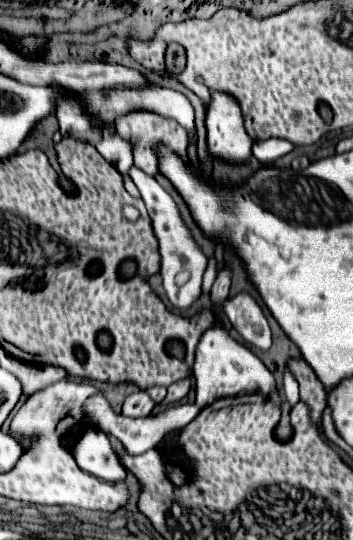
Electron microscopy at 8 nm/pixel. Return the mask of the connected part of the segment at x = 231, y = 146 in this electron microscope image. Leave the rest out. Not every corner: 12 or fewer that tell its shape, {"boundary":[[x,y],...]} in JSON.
{"boundary":[[212,92],[206,112],[214,158],[244,162],[252,138],[236,100]]}

